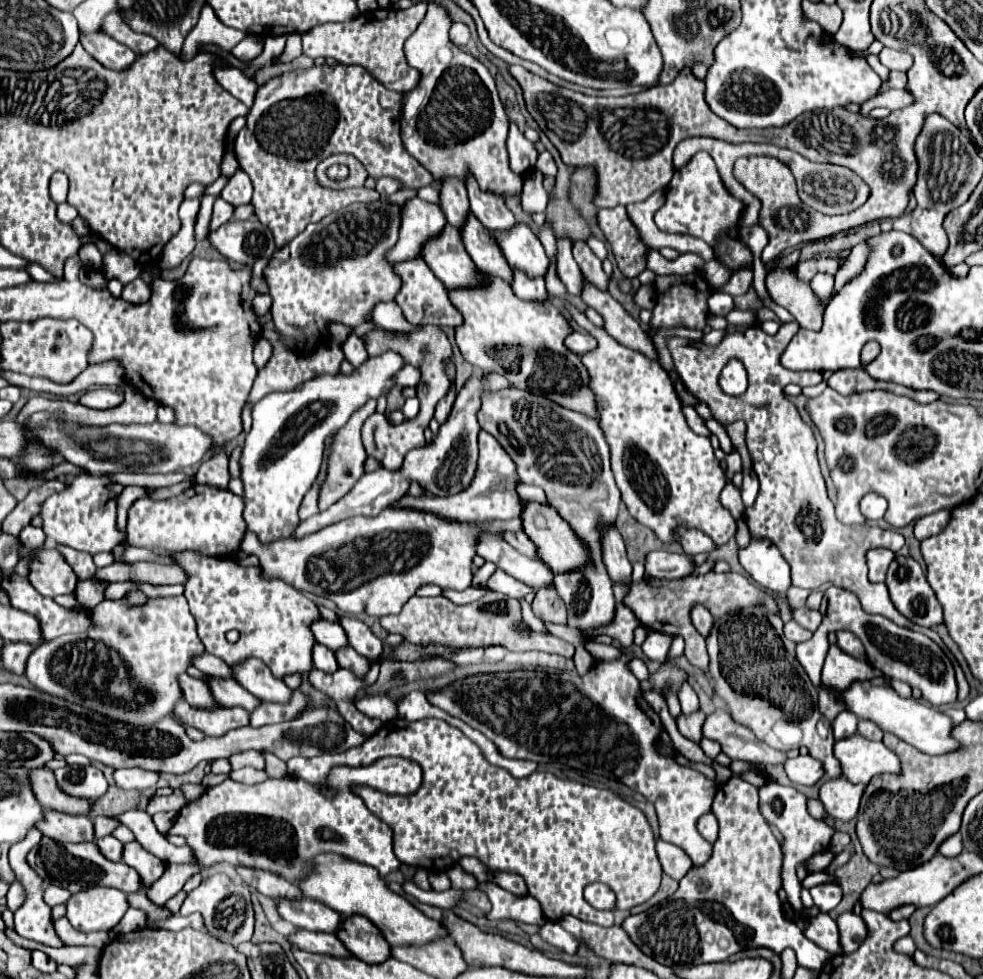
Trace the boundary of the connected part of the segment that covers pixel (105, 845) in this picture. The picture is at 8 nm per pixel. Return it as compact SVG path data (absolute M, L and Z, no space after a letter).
M107 835L107 837L103 837L103 839L99 839L99 841L95 841L97 843L97 847L99 847L99 851L109 859L109 861L121 861L121 853L123 853L123 845L121 843L117 843L117 839L113 839L111 835Z

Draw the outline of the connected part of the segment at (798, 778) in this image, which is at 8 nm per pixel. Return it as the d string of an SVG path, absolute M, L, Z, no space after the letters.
M799 755L795 759L785 761L787 777L797 785L815 785L823 775L823 763L813 759L811 755Z

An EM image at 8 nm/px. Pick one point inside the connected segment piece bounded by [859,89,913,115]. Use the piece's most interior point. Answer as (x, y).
(896, 98)

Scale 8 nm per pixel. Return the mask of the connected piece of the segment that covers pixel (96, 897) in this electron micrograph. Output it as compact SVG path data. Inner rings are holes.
M89 887L71 895L67 919L79 931L111 931L129 909L127 895L111 887Z

